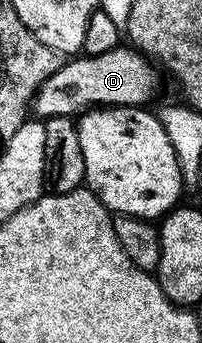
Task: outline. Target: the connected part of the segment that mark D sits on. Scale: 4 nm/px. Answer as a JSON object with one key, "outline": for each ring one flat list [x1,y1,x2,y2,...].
{"outline":[[123,44,115,50,101,52,101,56,83,54,64,62,67,62,64,66,56,65,34,91,35,110,40,114,36,115,40,119,57,116,69,118,104,106,142,107,154,96,155,89,159,86,156,67,138,50]]}

